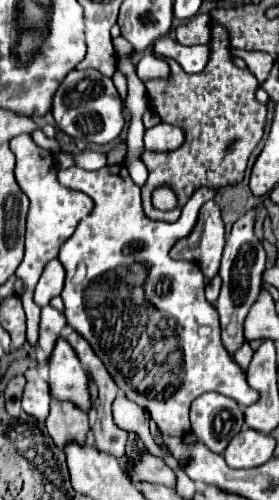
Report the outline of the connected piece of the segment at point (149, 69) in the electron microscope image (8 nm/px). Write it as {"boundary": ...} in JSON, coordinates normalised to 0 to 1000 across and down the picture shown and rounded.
{"boundary":[[[523,104],[495,124],[495,156],[520,168],[545,158],[609,156],[609,132],[588,120],[552,116],[545,104]]]}

